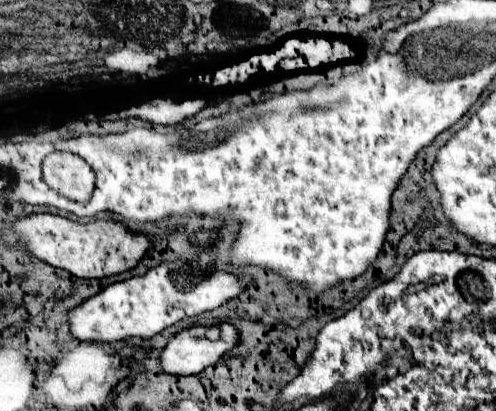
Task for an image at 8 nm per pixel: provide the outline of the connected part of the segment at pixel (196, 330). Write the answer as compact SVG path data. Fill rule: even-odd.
M222 322L214 326L192 326L188 330L178 332L170 344L162 352L162 368L174 376L190 376L200 374L204 368L214 366L226 352L230 352L240 342L240 334L234 324Z

